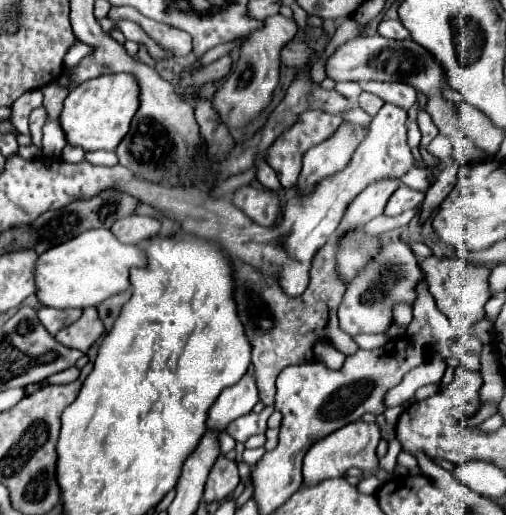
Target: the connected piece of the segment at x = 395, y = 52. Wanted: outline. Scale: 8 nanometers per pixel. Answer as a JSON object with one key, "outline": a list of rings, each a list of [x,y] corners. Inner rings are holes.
{"outline":[[[359,35],[335,49],[335,53],[327,59],[325,63],[325,73],[333,81],[403,81],[415,87],[417,91],[425,93],[429,97],[427,103],[427,113],[433,117],[433,121],[447,119],[455,105],[449,101],[443,101],[441,97],[441,87],[445,85],[443,69],[441,65],[415,41],[405,39],[405,41],[393,41],[385,39],[381,35]]]}

